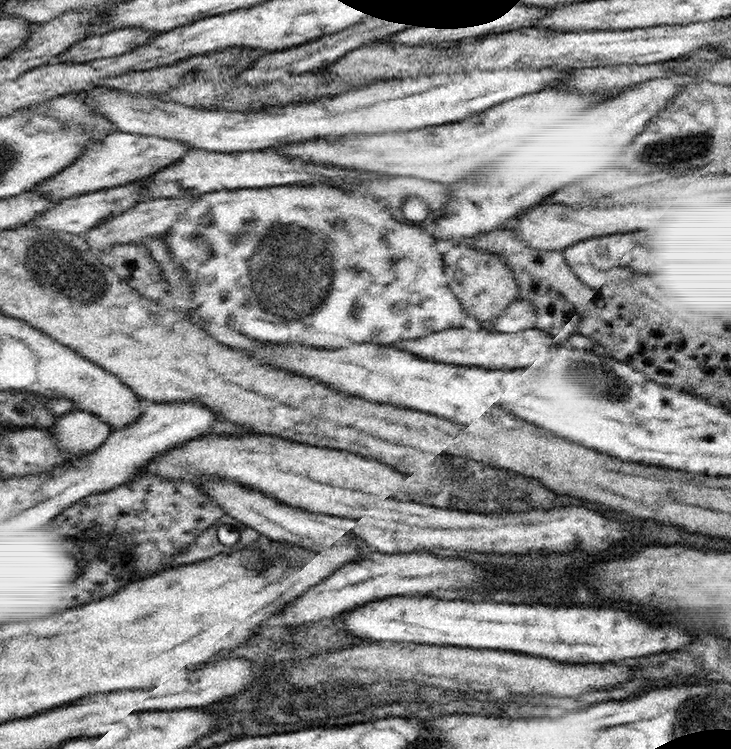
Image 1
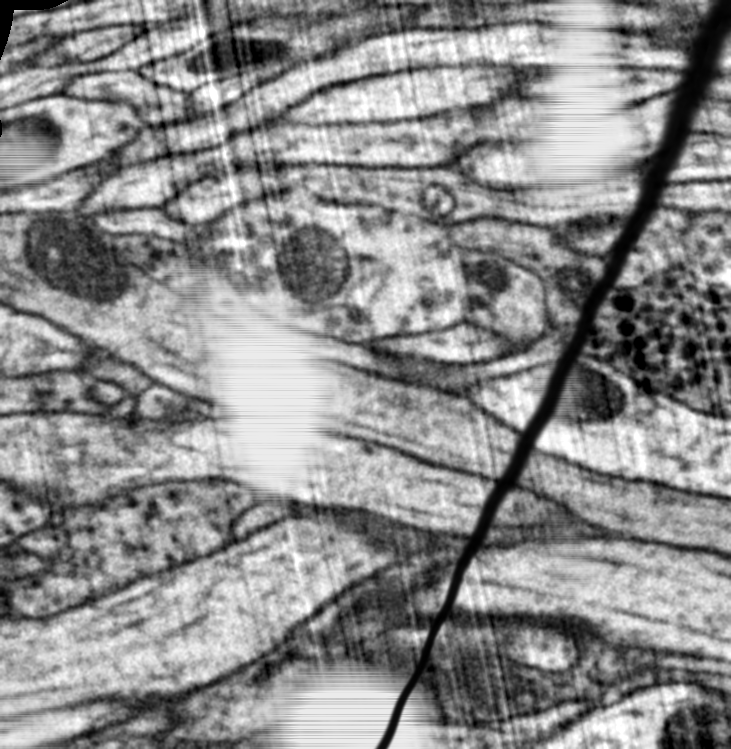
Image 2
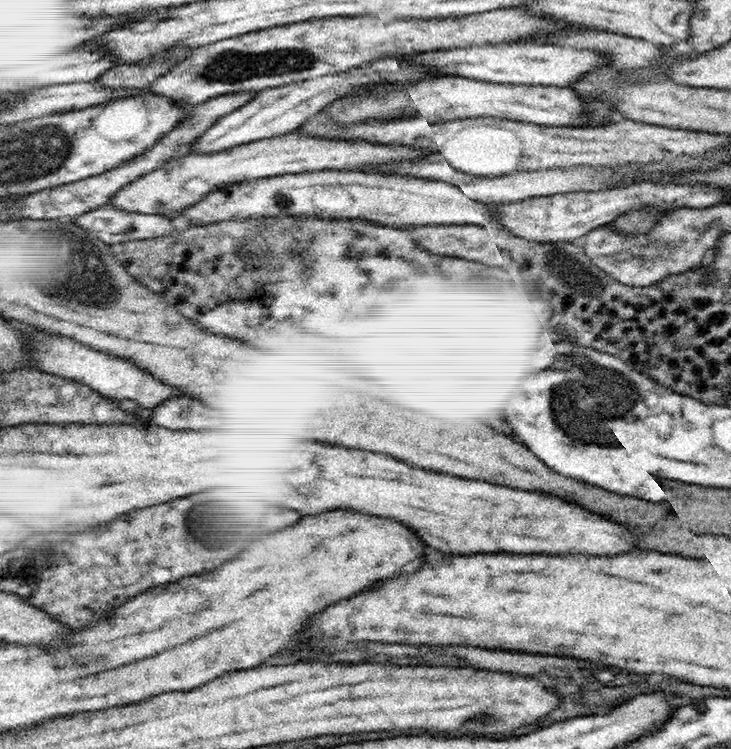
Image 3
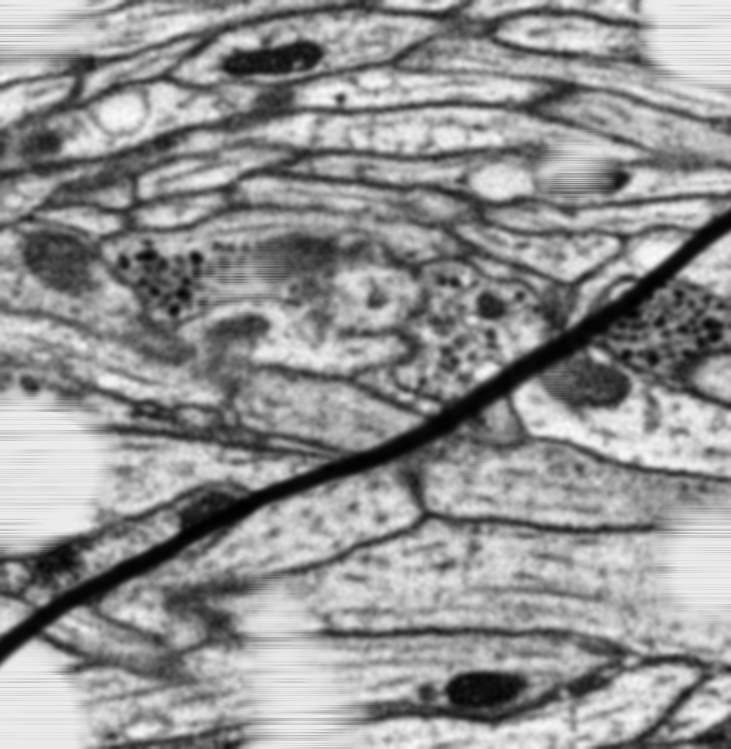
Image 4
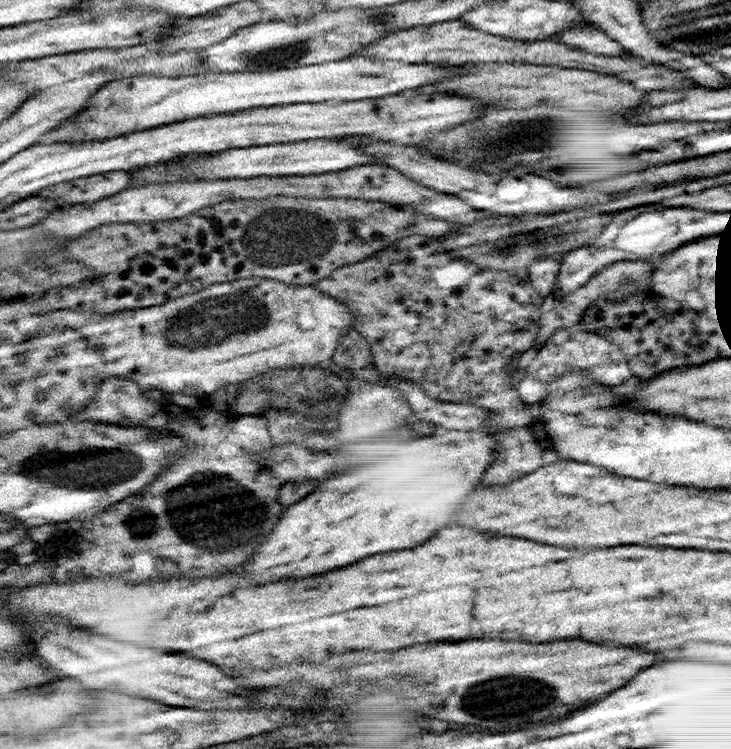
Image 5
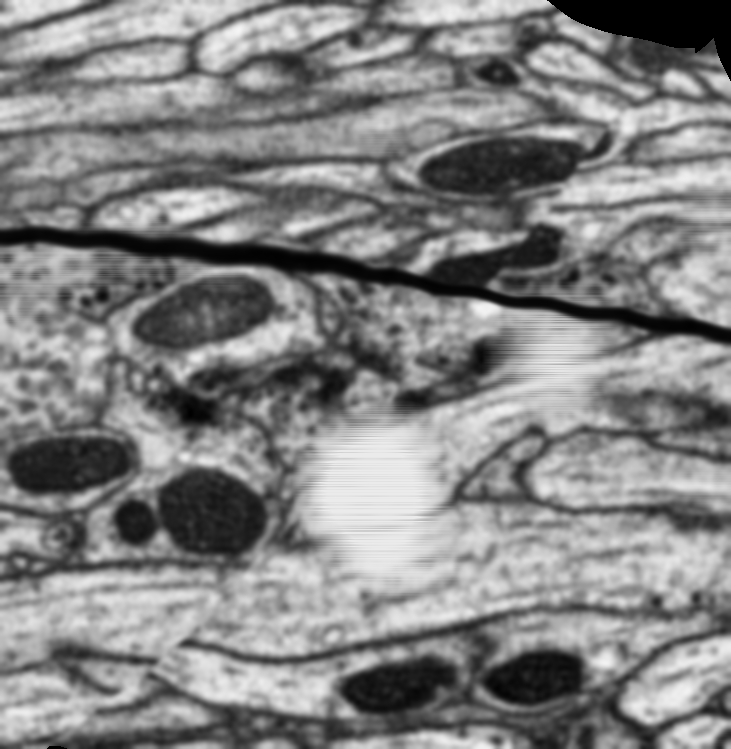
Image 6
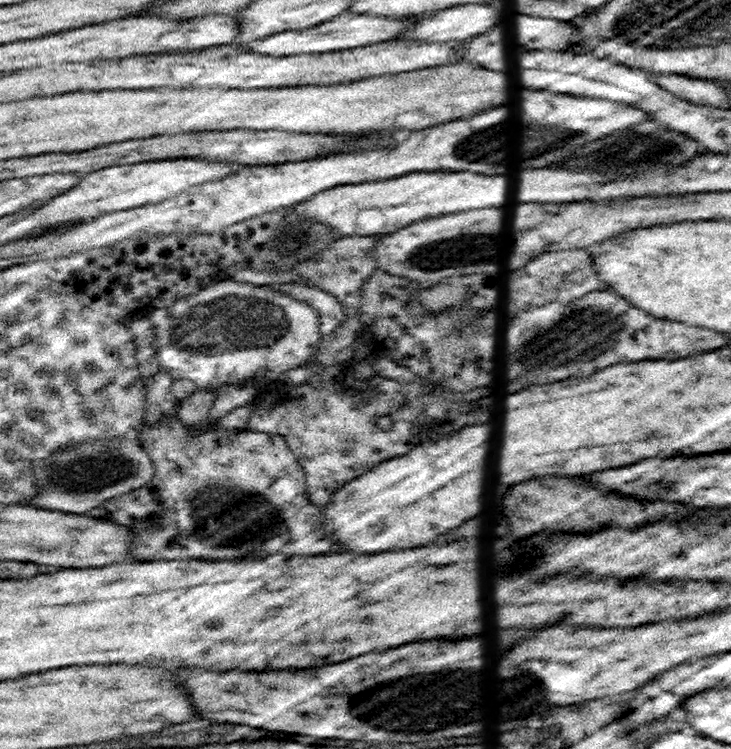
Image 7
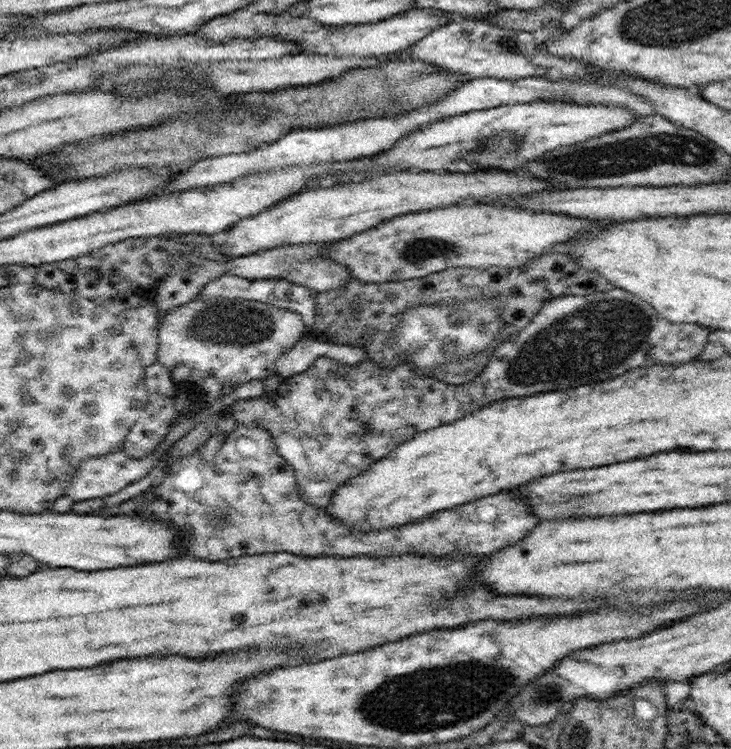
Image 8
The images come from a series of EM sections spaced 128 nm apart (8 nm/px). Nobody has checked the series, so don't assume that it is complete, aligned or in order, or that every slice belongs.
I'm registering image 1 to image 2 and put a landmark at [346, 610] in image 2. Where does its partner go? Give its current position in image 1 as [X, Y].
[348, 594]

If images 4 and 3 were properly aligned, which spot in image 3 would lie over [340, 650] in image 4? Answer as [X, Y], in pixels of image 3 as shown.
[355, 677]

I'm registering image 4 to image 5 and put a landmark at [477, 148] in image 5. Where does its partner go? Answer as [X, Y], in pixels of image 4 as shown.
[487, 165]

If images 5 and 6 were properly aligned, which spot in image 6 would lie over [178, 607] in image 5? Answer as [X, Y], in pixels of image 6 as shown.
[170, 609]

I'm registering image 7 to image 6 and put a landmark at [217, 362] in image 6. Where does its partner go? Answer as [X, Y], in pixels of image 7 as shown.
[234, 372]

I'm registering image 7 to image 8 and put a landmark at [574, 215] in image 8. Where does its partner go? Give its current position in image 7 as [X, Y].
[552, 215]

